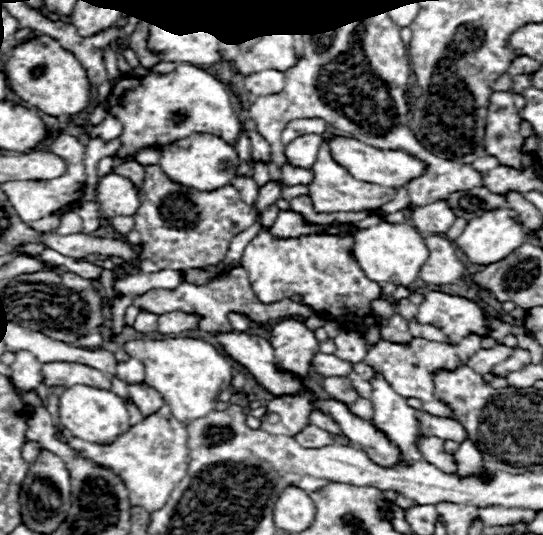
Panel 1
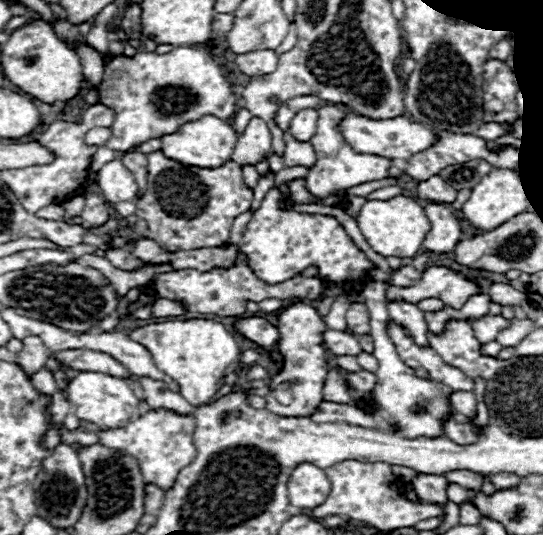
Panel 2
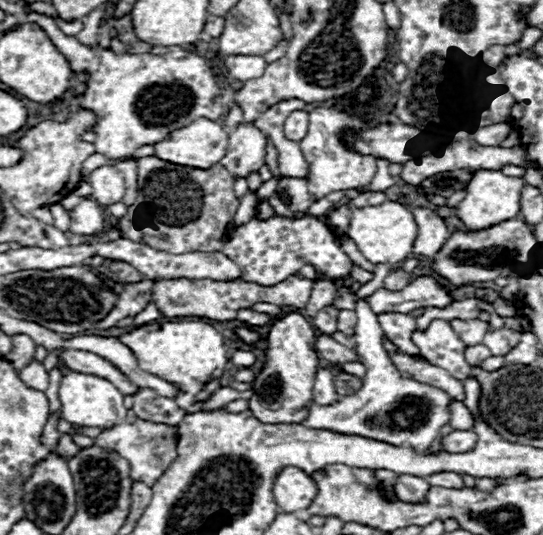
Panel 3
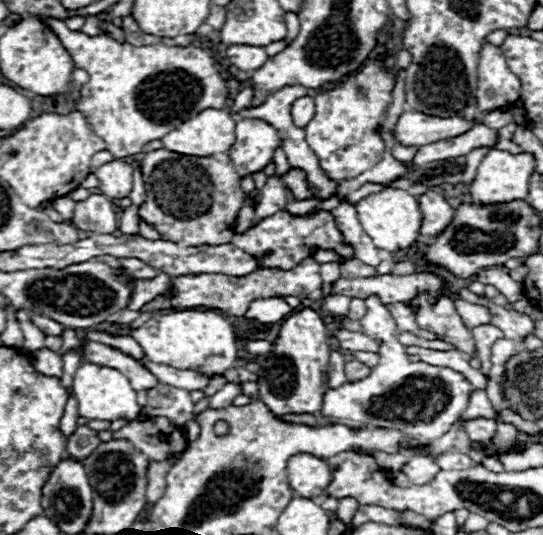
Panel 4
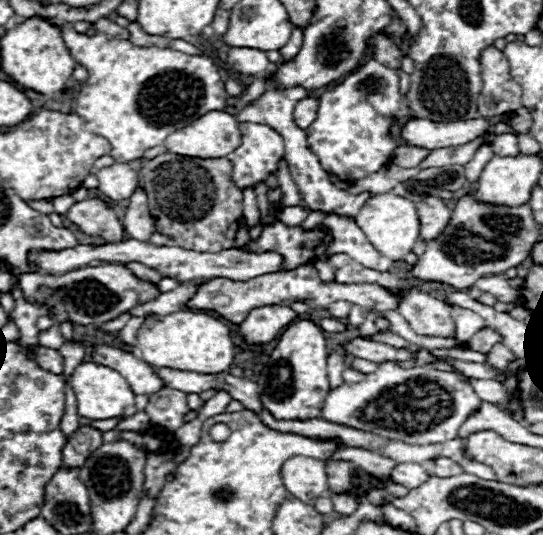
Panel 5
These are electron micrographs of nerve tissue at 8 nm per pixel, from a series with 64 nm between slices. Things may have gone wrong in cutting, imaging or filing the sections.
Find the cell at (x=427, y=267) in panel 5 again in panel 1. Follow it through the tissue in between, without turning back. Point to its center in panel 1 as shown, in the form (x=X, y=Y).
(x=527, y=278)

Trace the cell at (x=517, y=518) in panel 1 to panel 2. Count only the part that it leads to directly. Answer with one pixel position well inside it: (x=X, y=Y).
(x=502, y=482)

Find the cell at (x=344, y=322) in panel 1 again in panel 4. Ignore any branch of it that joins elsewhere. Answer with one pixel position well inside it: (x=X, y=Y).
(x=280, y=242)

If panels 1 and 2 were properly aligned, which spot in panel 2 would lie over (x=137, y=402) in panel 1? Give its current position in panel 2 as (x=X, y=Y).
(x=147, y=387)

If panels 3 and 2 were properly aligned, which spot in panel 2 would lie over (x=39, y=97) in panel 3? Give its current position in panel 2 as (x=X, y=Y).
(x=47, y=94)

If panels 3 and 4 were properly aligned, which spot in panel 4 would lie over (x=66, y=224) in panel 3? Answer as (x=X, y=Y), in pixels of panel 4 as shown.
(x=75, y=219)

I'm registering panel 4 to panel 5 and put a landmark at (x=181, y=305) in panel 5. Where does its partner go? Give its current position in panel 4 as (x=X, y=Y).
(x=181, y=301)

